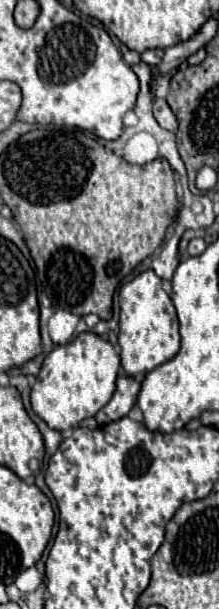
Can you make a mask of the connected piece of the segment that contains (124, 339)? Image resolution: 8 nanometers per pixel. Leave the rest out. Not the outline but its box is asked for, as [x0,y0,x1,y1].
[119,270,179,378]

